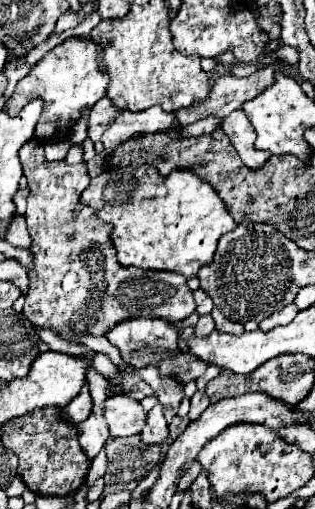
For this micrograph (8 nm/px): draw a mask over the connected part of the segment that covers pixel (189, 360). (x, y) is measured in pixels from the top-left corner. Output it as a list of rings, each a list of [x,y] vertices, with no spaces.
[[[130,318],[118,322],[114,328],[106,332],[106,338],[110,340],[112,346],[120,350],[122,360],[126,364],[132,364],[136,368],[144,368],[150,364],[160,366],[162,374],[176,374],[176,378],[180,378],[180,382],[184,384],[202,376],[204,370],[208,368],[208,364],[198,362],[198,358],[194,358],[190,352],[184,354],[178,350],[178,330],[162,318]]]

